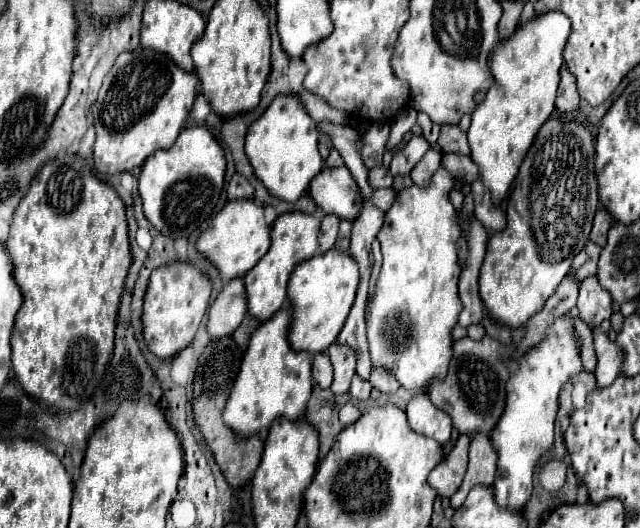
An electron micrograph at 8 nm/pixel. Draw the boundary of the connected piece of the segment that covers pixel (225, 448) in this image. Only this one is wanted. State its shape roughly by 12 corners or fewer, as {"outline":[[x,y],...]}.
{"outline":[[231,337],[199,357],[193,417],[233,489],[261,461],[259,437],[221,421],[243,353]]}

